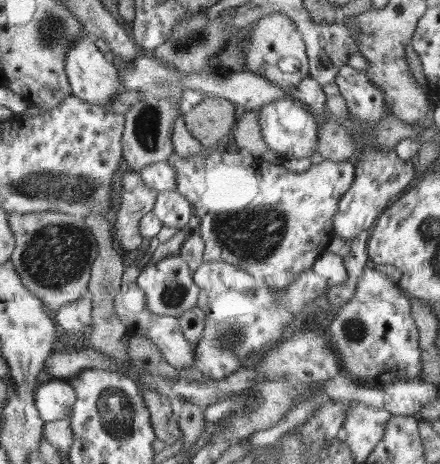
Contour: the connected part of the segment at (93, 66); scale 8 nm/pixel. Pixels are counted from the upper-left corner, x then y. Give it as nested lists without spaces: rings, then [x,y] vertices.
[[[85,34],[84,38],[76,40],[67,53],[67,76],[71,82],[74,96],[103,108],[113,100],[115,95],[124,91],[119,69],[110,58],[106,58],[95,45],[95,39]]]

